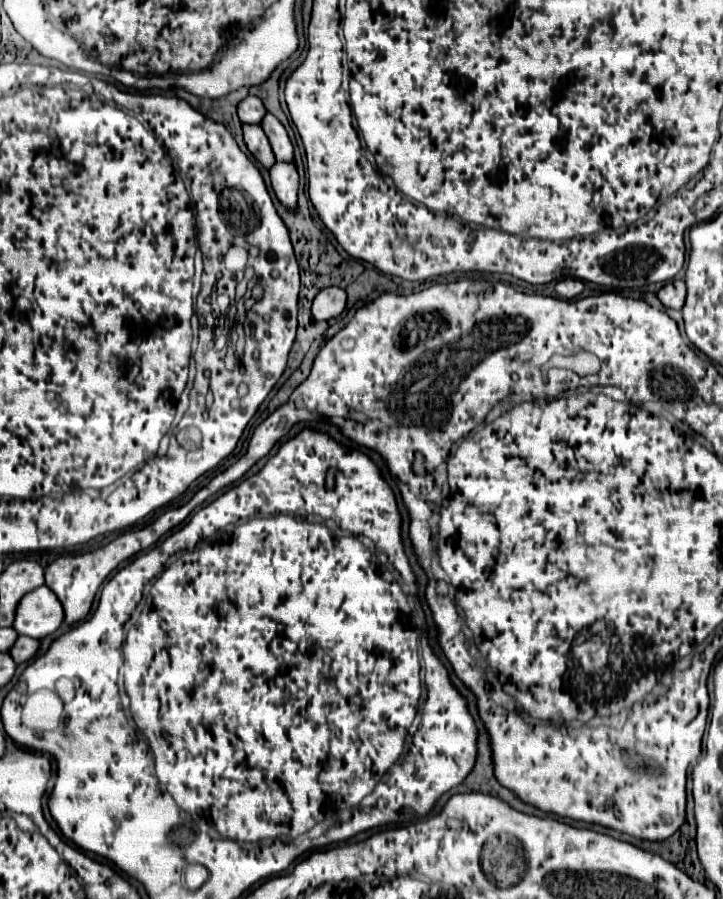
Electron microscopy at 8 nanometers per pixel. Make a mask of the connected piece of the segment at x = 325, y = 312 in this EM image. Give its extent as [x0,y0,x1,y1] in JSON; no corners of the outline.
[312,288,346,320]

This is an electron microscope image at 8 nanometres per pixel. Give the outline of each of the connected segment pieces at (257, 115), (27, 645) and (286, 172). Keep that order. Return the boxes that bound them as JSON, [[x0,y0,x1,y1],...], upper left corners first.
[[238,96,266,124],[10,636,40,664],[270,162,298,208]]

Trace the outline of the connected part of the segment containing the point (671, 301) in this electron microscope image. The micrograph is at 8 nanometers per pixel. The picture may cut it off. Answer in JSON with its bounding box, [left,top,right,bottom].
[658,280,686,310]

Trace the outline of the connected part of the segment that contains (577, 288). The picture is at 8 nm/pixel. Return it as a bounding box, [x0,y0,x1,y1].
[556,278,584,300]

